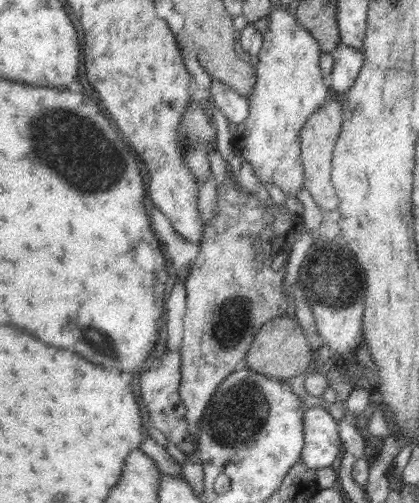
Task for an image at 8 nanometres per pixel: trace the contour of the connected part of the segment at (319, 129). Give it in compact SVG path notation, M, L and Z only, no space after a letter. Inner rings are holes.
M335 98L327 100L316 113L312 114L312 117L308 118L300 133L300 153L302 153L302 165L304 165L303 187L310 192L322 211L334 211L339 206L339 198L331 181L331 167L335 144L342 128L343 105L343 102Z

